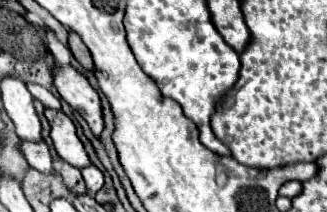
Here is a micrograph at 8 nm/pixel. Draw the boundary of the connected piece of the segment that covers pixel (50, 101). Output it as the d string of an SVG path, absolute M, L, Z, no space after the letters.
M26 84L28 86L28 90L30 90L30 94L36 98L36 100L40 100L46 108L54 108L54 110L60 110L60 100L48 90L48 88L44 88L44 86L38 86L38 84Z

